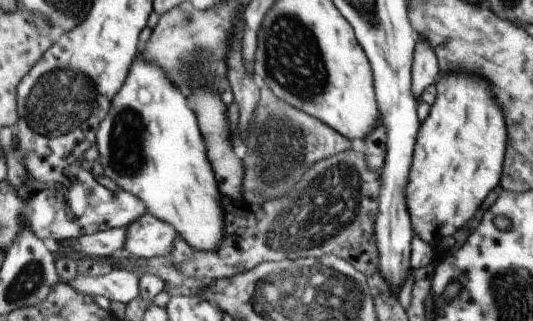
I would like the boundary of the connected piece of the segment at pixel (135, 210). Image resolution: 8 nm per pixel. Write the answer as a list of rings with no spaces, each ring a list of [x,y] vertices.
[[[102,185],[98,186],[98,190],[94,188],[94,204],[96,204],[94,220],[98,218],[96,210],[98,210],[98,214],[103,212],[102,218],[98,218],[98,222],[94,224],[94,232],[96,230],[104,231],[104,228],[126,227],[148,213],[148,208],[144,206],[144,202],[140,198],[136,198],[122,189],[119,192],[109,191]]]

